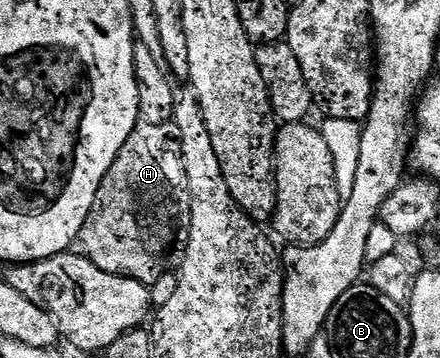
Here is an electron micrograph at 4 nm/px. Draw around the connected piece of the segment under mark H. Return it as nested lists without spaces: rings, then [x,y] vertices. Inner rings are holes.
[[[139,122],[128,141],[124,141],[124,149],[120,149],[116,161],[112,161],[112,169],[108,169],[104,181],[100,181],[96,201],[92,201],[92,209],[78,234],[76,251],[92,261],[92,265],[104,269],[104,273],[153,285],[160,277],[181,267],[192,225],[192,197],[188,193],[184,161],[176,150],[175,135],[173,126]]]

